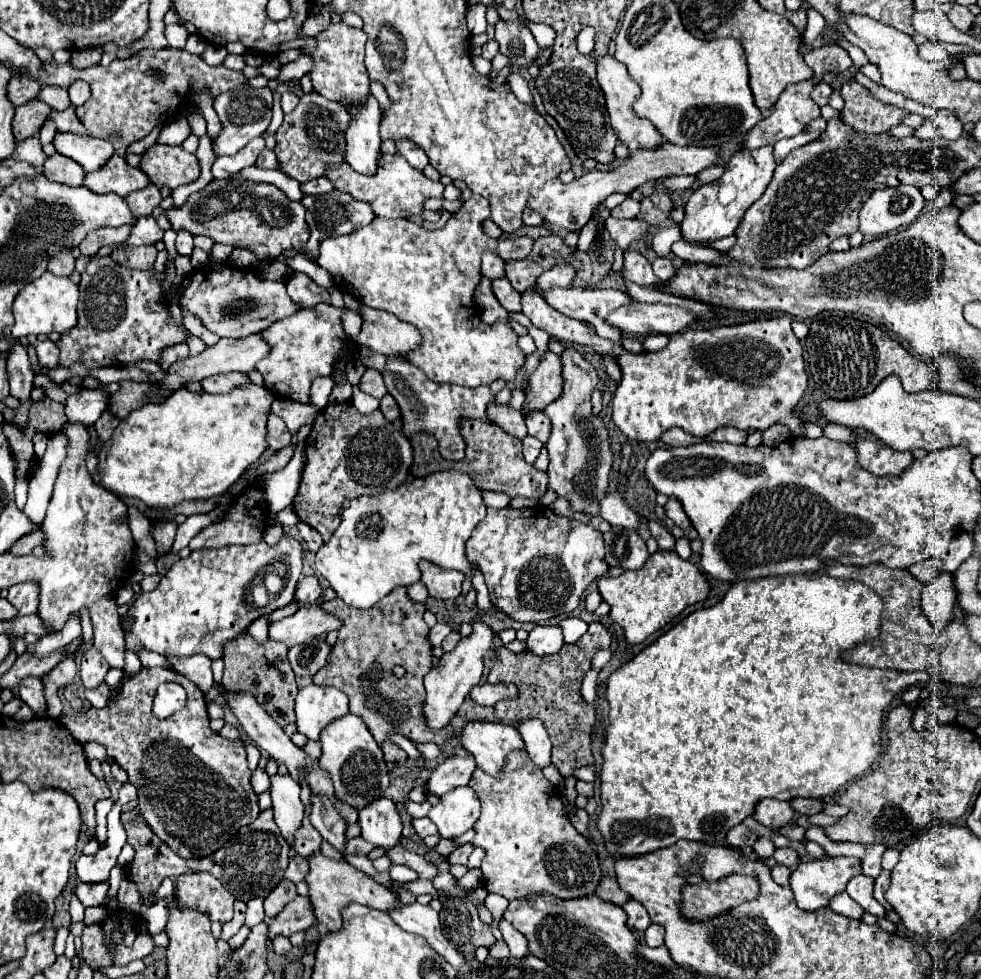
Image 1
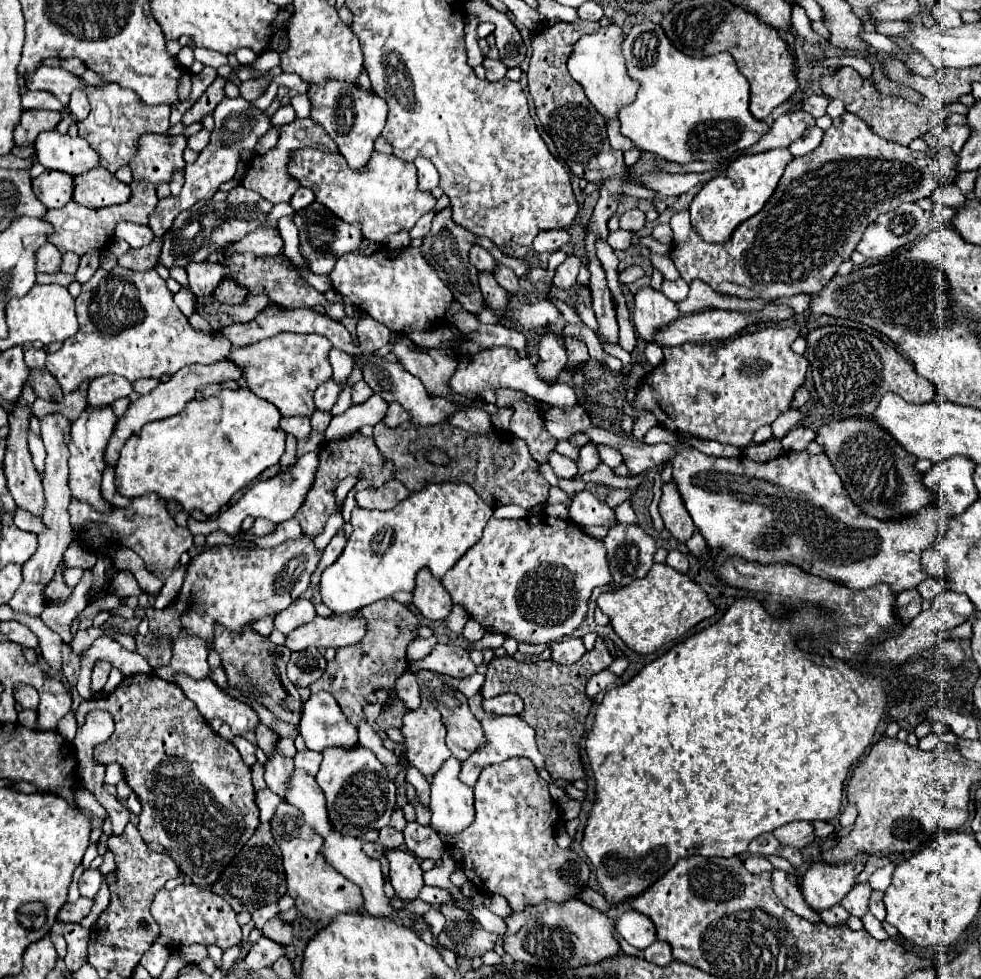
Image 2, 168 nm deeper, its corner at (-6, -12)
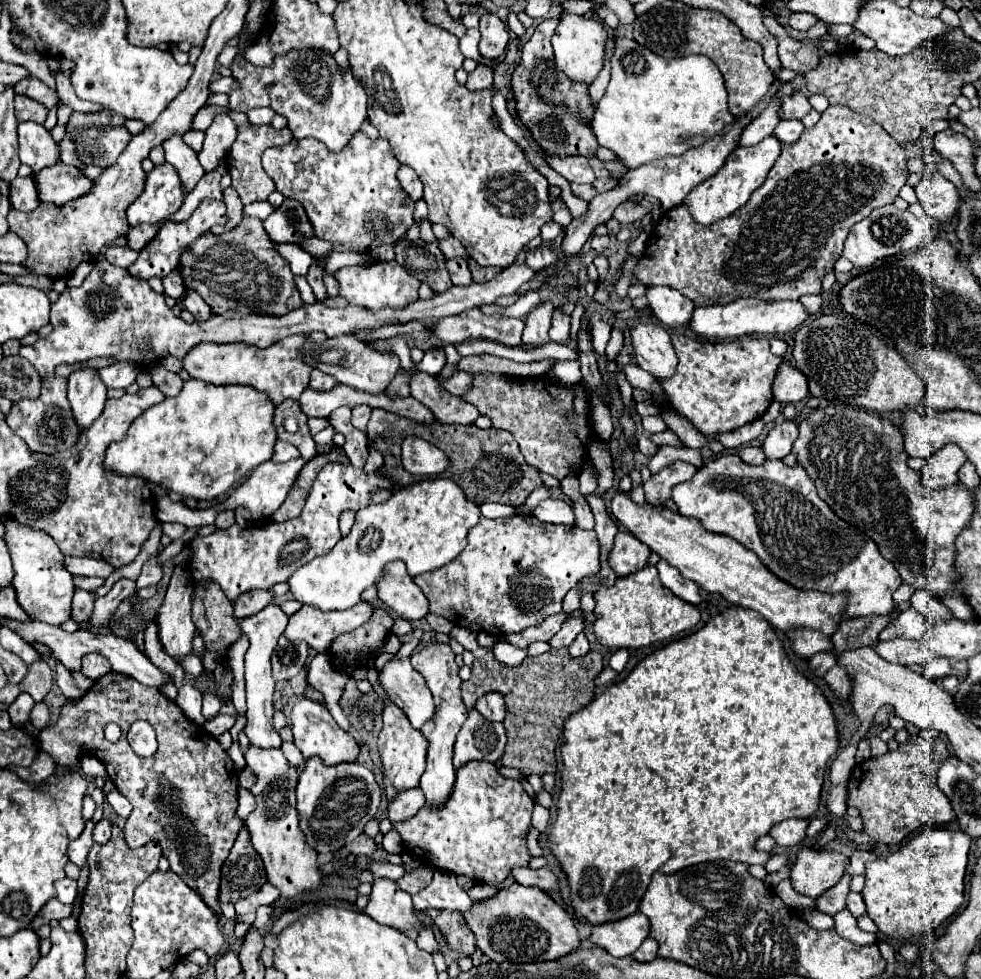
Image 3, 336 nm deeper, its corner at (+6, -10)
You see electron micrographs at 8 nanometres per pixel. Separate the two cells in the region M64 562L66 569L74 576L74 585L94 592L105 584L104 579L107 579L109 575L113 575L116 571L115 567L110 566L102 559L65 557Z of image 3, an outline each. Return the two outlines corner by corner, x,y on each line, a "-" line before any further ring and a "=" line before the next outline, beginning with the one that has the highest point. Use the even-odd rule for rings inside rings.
65,557
65,566
73,576
100,577
107,579
109,575
113,575
116,571
115,567
104,562
102,559
86,558
86,557
=
74,576
74,585
79,588
86,588
86,590
94,591
105,584
105,580
100,577
85,577
85,576

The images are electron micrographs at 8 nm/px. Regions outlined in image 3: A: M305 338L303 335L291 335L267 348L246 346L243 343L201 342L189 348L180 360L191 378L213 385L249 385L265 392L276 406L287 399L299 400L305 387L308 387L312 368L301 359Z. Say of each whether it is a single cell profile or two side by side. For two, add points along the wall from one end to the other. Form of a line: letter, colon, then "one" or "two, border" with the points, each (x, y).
A: one

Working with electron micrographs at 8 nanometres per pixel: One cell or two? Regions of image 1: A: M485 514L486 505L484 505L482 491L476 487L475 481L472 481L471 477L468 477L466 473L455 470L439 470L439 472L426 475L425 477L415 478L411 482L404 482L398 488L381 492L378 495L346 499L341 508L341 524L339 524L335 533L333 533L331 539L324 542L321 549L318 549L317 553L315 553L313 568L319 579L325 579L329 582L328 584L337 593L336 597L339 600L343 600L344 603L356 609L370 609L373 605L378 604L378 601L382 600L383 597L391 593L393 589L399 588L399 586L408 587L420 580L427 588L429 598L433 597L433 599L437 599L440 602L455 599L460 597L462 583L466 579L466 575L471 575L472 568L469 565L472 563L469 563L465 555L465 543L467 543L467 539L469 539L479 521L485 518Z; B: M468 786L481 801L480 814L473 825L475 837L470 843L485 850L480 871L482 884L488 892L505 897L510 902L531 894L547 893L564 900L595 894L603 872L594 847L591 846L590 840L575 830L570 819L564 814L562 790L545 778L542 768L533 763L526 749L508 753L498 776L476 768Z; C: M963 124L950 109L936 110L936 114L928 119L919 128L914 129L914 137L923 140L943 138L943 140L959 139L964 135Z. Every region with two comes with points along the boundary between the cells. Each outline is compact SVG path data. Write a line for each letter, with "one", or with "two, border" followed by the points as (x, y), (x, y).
A: two, border (465, 575), (460, 570), (445, 569), (423, 559), (417, 565), (420, 579)
B: one
C: one

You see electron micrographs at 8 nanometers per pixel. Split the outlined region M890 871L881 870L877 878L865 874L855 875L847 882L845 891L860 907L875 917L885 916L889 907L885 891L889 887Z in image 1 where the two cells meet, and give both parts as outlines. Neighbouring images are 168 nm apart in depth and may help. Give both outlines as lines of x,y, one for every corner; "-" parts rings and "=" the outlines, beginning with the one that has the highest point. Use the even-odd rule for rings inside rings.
881,870
881,874
877,878
874,878
873,896
876,901
881,905
884,905
887,909
888,901
885,899
885,891
889,887
890,883
890,871
=
860,874
855,875
847,882
845,891
856,904
860,905
864,912
866,911
875,917
883,917
887,909
876,901
873,896
873,889
874,878

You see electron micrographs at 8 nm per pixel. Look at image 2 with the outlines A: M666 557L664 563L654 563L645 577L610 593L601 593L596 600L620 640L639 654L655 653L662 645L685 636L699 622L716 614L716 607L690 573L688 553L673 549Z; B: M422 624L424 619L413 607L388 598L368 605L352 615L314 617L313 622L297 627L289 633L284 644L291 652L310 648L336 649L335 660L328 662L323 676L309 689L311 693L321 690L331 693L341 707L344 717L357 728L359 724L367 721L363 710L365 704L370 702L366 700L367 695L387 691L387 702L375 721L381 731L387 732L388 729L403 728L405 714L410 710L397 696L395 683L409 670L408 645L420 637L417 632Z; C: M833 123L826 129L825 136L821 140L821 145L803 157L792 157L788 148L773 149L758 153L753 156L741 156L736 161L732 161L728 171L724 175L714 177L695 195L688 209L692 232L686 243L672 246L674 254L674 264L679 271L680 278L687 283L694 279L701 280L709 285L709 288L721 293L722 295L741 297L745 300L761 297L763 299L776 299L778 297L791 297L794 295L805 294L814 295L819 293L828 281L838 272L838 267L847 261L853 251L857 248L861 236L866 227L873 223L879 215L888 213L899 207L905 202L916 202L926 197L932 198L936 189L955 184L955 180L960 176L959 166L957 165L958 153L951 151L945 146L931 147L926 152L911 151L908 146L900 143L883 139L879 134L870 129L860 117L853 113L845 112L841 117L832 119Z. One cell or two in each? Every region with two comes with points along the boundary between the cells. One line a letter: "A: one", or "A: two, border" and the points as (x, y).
A: two, border (664, 563), (672, 568), (689, 573)
B: two, border (351, 616), (359, 618), (365, 624), (364, 634), (356, 642), (340, 646), (336, 649)
C: two, border (793, 157), (760, 211), (745, 220), (723, 243), (709, 243), (693, 230)

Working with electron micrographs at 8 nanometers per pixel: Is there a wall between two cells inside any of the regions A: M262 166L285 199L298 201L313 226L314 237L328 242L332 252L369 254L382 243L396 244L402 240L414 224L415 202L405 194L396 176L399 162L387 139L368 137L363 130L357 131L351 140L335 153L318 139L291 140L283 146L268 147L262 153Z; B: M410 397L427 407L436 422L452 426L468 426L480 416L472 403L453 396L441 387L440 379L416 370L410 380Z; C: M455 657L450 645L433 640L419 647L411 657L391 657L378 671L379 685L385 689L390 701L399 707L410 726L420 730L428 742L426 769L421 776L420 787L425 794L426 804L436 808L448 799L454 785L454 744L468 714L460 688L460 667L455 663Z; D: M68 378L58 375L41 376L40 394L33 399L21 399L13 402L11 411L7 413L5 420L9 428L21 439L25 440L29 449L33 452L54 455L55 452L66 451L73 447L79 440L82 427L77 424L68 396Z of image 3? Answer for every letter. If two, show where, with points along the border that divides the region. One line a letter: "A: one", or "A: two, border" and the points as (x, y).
A: one
B: one
C: two, border (410, 657), (410, 665), (424, 680), (432, 697), (434, 707), (433, 714), (420, 729)
D: one

